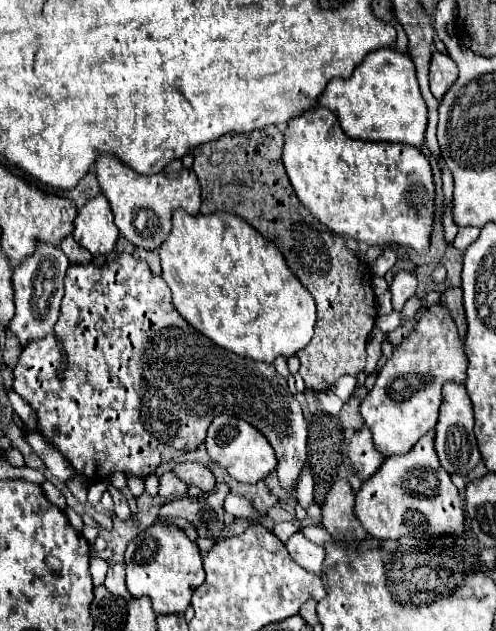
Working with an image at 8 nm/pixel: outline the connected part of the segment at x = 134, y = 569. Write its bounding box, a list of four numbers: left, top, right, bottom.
[126,523,206,615]

